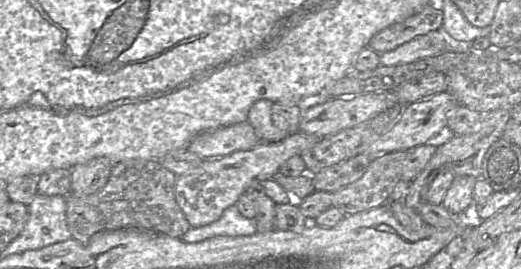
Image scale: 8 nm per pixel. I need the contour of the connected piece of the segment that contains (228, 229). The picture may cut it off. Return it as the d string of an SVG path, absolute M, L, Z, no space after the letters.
M233 204L216 221L204 226L190 227L180 238L187 243L193 243L217 235L252 235L256 232L255 219L244 217L236 204Z

